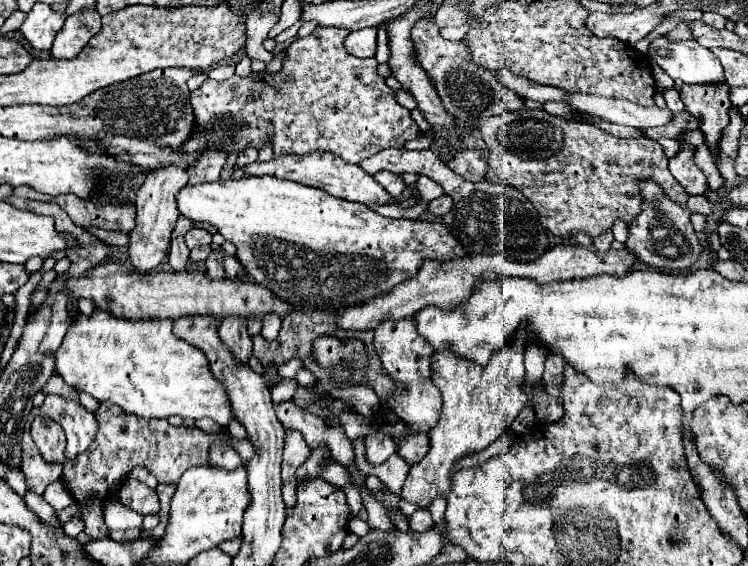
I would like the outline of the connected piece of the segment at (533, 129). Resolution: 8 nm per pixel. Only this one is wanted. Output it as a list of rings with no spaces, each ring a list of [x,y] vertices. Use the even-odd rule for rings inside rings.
[[[542,109],[504,111],[494,117],[472,119],[472,125],[480,131],[490,151],[490,165],[496,171],[498,179],[508,181],[512,187],[522,191],[526,199],[530,199],[530,203],[538,209],[540,223],[556,237],[570,237],[572,231],[582,231],[590,235],[590,239],[594,239],[602,233],[612,231],[616,219],[630,225],[642,211],[642,181],[654,181],[662,189],[662,193],[678,205],[686,205],[688,201],[686,191],[682,191],[682,187],[678,187],[678,181],[670,175],[668,159],[658,141],[646,137],[620,139],[600,127],[566,121],[564,117],[550,115]]]

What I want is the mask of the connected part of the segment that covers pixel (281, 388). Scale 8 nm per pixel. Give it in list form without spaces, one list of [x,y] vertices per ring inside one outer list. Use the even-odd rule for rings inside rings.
[[[284,379],[278,387],[274,387],[274,389],[272,389],[272,401],[278,405],[280,402],[292,399],[292,395],[294,395],[294,389],[296,389],[296,387],[298,387],[298,385],[296,385],[292,379]]]

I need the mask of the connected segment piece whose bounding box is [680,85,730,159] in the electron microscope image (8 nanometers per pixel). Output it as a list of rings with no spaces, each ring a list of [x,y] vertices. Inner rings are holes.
[[[682,85],[682,89],[680,89],[680,97],[682,97],[684,105],[686,105],[686,111],[688,111],[692,117],[696,117],[696,119],[698,119],[698,123],[700,123],[700,131],[702,131],[704,141],[706,141],[706,145],[708,145],[708,149],[710,149],[710,153],[714,155],[714,159],[716,159],[716,155],[718,155],[718,143],[720,143],[720,137],[722,137],[722,129],[728,125],[728,109],[730,109],[728,89],[730,89],[728,85],[726,85],[726,87],[698,87],[698,85]]]

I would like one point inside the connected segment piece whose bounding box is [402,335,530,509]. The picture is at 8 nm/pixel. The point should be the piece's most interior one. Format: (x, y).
(480, 402)

